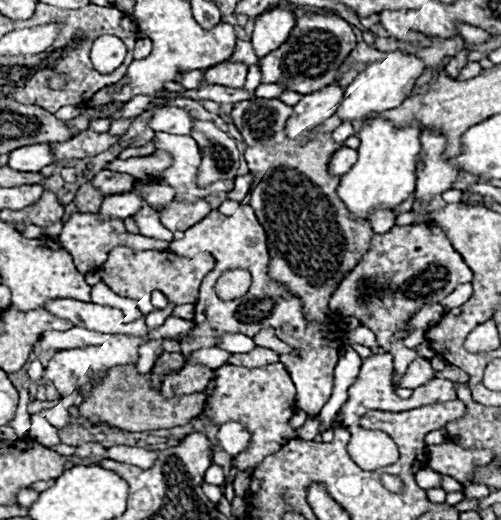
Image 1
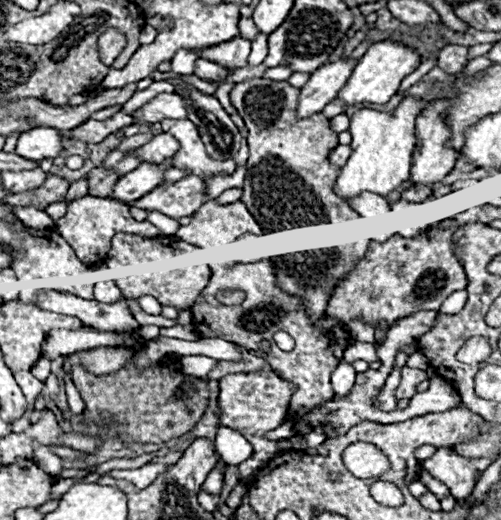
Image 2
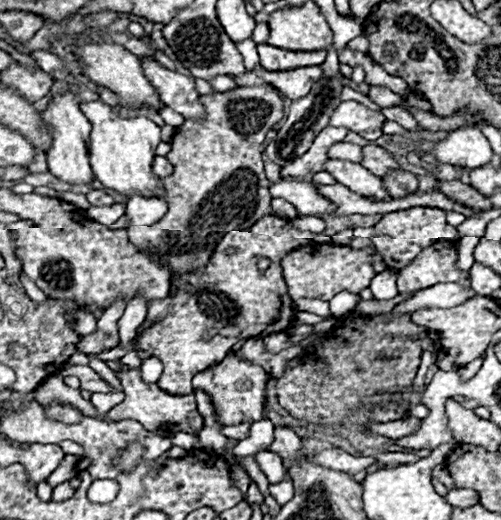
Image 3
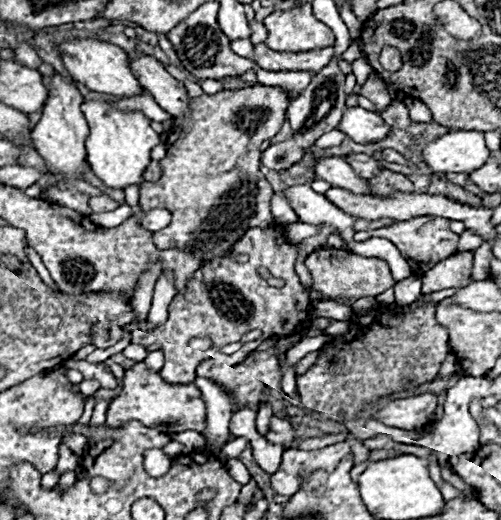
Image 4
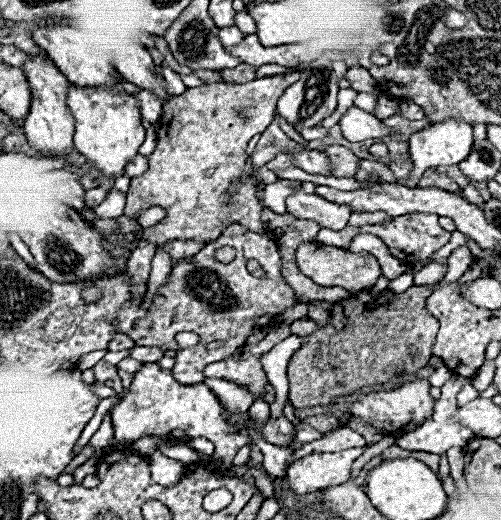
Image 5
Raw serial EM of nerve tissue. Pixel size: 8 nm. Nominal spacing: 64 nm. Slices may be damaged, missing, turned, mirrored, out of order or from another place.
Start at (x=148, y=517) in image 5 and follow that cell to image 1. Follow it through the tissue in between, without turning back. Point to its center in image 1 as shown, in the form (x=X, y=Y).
(x=329, y=513)

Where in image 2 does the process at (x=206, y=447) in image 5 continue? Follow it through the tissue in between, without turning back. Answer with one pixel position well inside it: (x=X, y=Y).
(x=317, y=437)

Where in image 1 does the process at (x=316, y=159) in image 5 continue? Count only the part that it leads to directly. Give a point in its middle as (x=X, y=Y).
(x=120, y=207)

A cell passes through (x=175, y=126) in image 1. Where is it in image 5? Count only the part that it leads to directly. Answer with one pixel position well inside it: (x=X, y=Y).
(x=356, y=125)

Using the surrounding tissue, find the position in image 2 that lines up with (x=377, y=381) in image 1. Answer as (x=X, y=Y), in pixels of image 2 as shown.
(x=373, y=392)

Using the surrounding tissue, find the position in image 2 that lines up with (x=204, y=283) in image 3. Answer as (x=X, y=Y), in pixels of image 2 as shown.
(x=287, y=291)

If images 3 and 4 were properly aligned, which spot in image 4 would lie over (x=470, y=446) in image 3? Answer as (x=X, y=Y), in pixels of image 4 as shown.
(x=491, y=450)

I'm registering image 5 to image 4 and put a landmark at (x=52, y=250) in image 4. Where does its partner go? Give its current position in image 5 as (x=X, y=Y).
(x=42, y=245)

